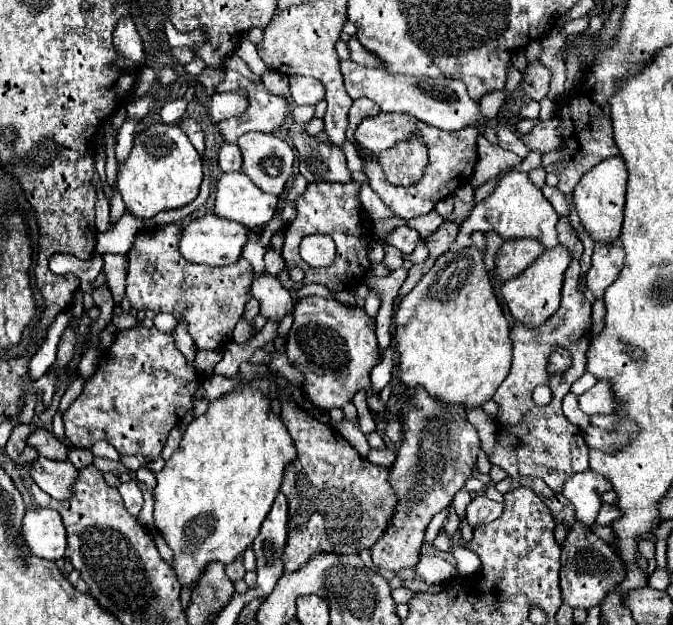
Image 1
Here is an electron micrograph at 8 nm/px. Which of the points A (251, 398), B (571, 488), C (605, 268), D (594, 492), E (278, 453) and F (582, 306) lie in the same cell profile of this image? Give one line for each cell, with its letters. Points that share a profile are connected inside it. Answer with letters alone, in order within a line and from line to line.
A E
B D
C
F

